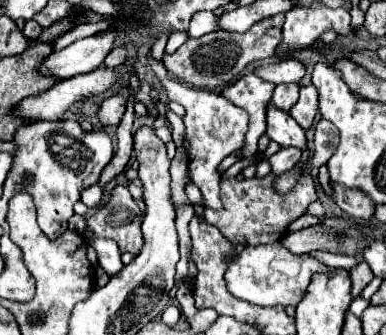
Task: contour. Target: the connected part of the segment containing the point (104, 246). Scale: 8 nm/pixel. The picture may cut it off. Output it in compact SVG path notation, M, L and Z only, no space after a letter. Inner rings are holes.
M95 239L91 241L91 247L95 249L99 265L107 271L107 275L117 275L121 271L123 267L121 253L119 253L119 247L111 239Z

